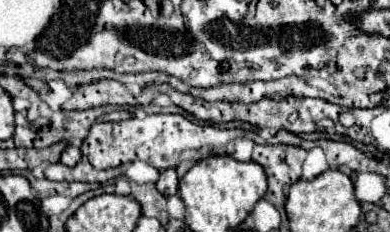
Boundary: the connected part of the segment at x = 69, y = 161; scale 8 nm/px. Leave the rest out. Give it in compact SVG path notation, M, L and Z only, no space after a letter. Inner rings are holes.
M68 147L68 149L62 153L60 163L62 163L62 165L68 165L68 167L74 167L74 165L80 161L80 157L82 157L82 153L80 153L78 147Z

